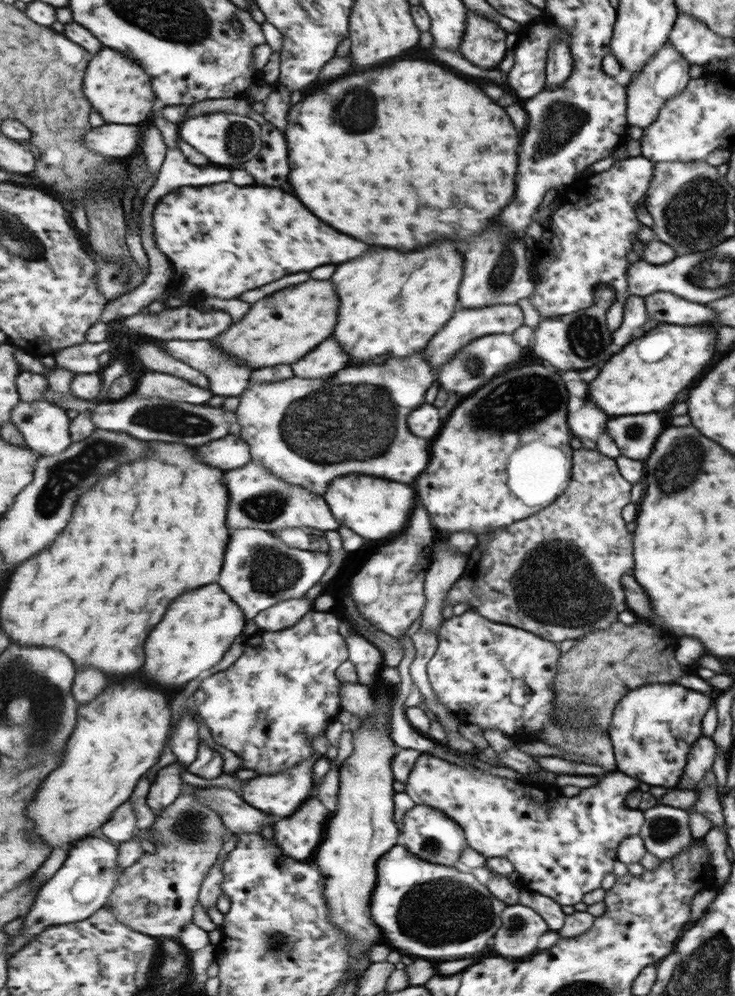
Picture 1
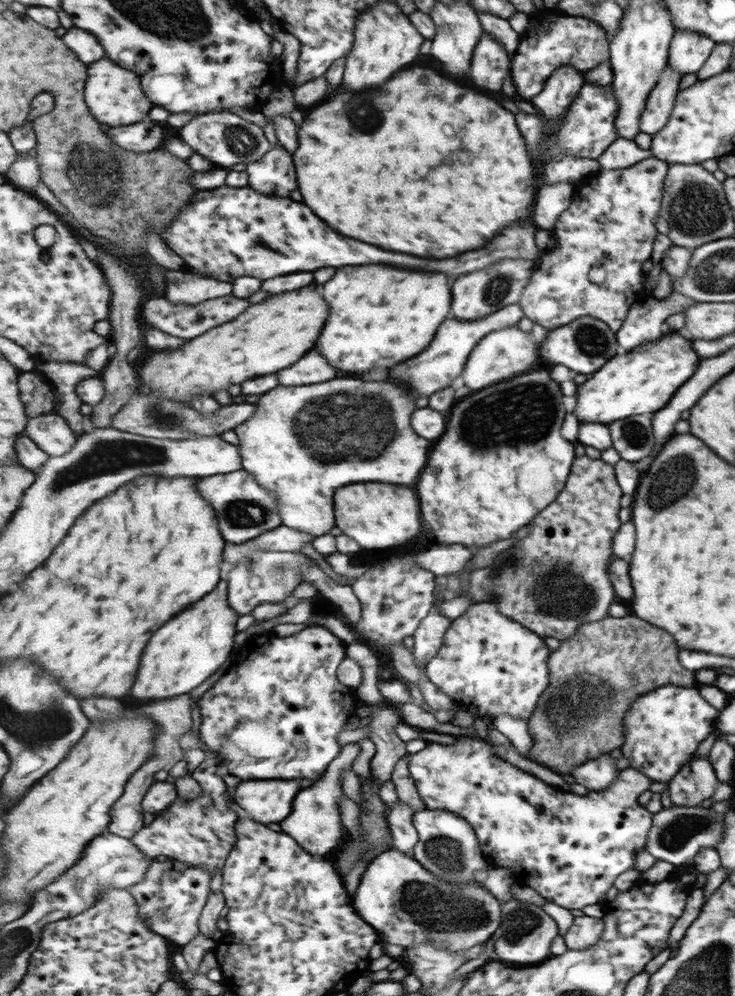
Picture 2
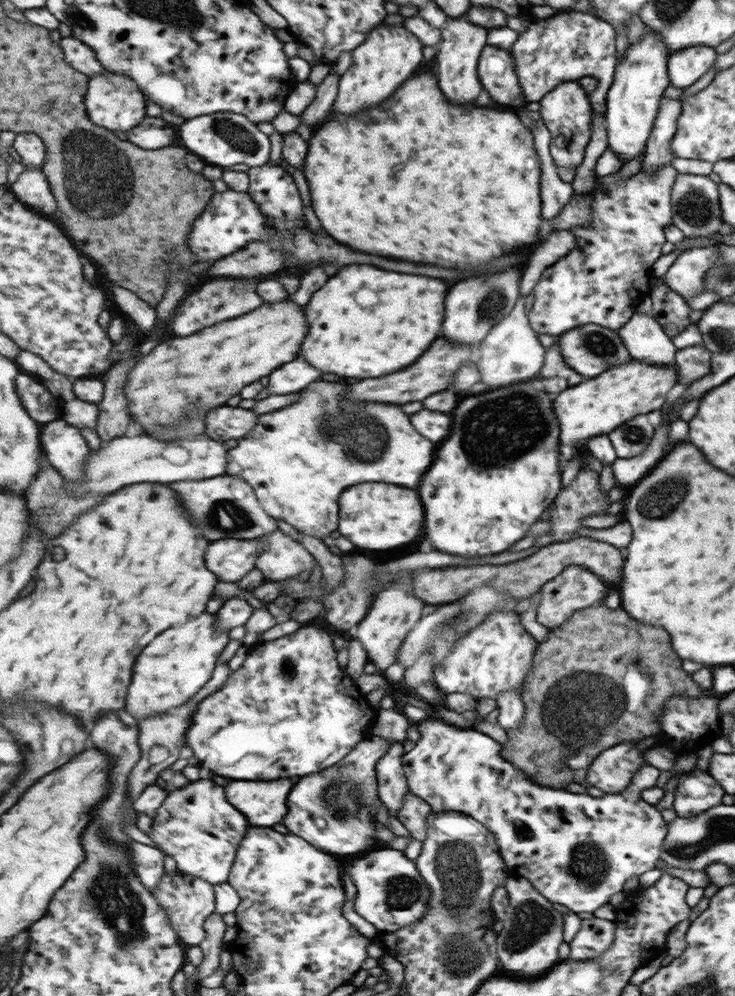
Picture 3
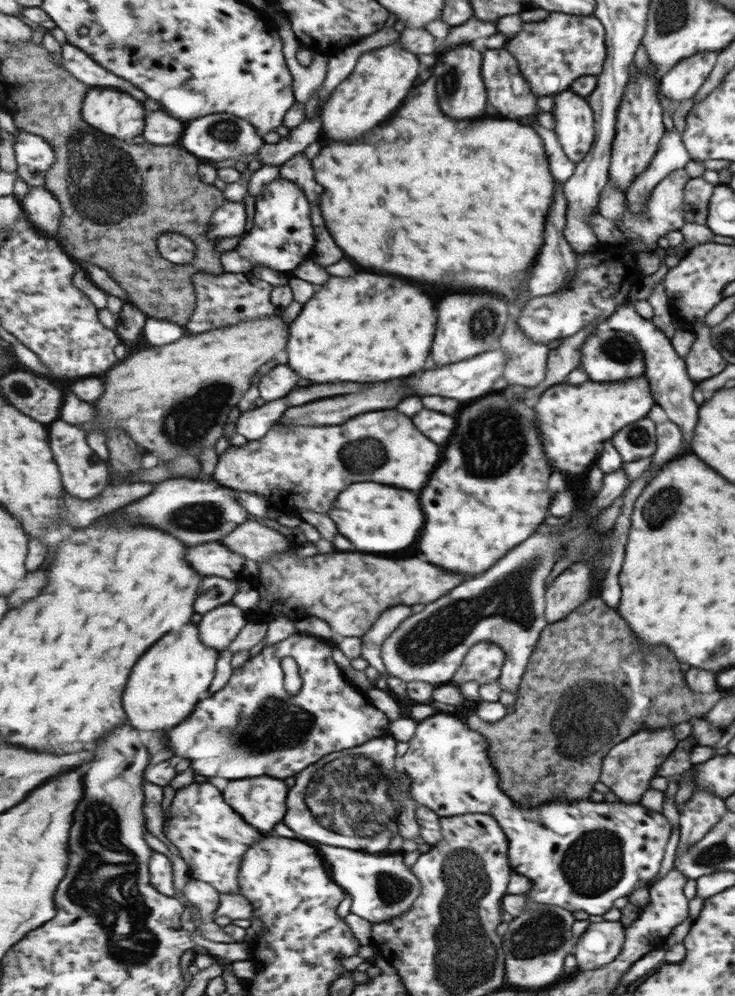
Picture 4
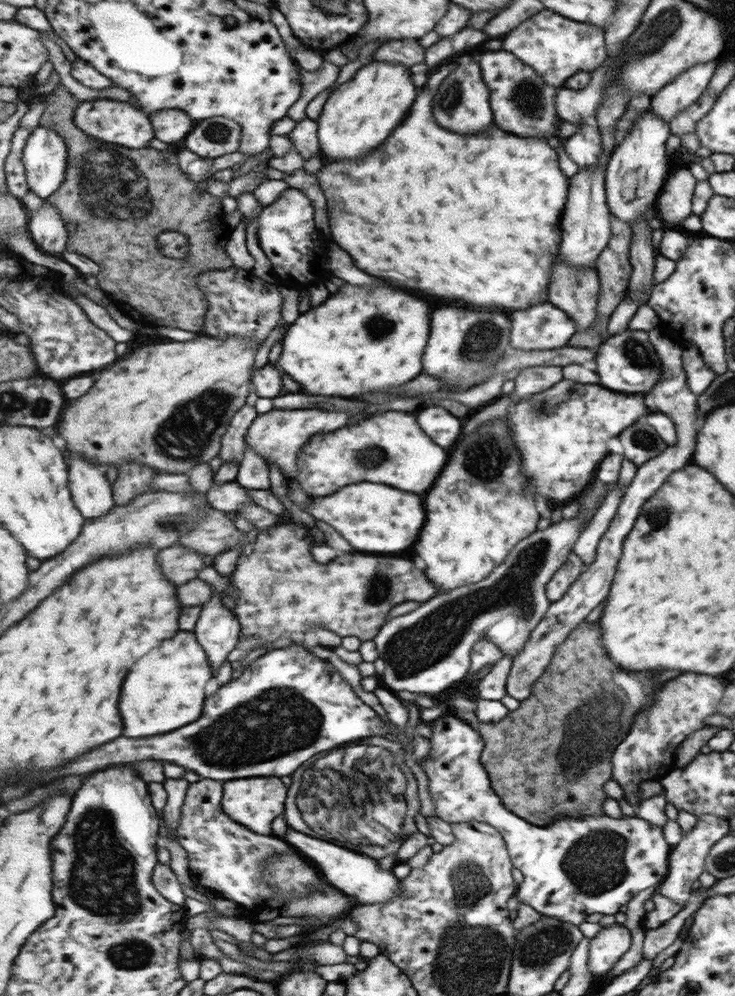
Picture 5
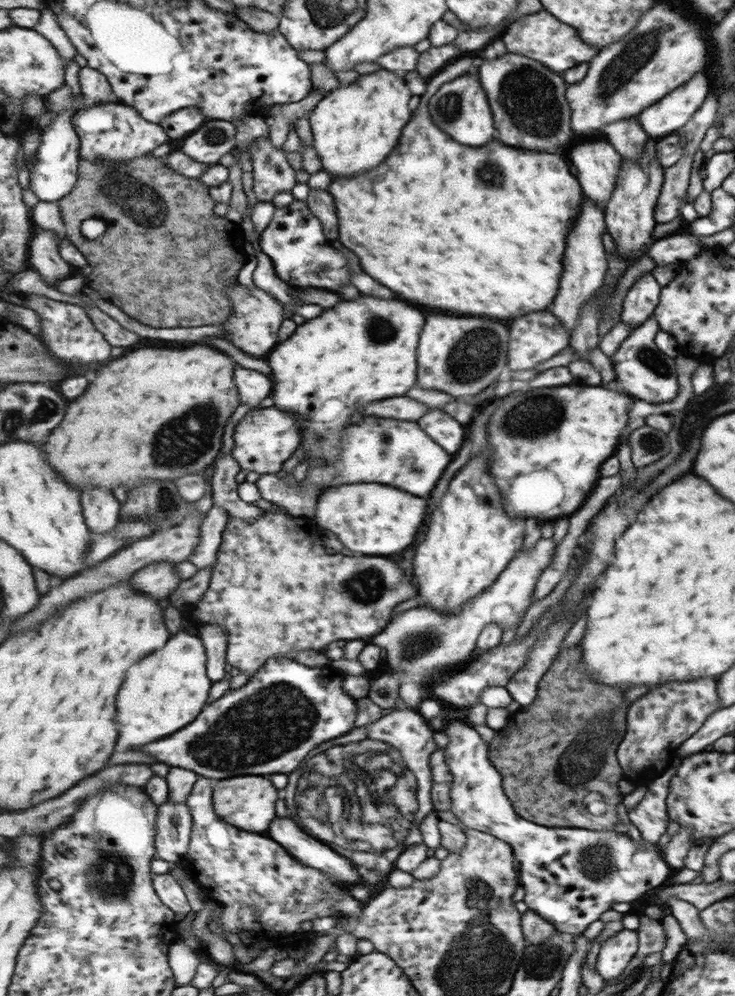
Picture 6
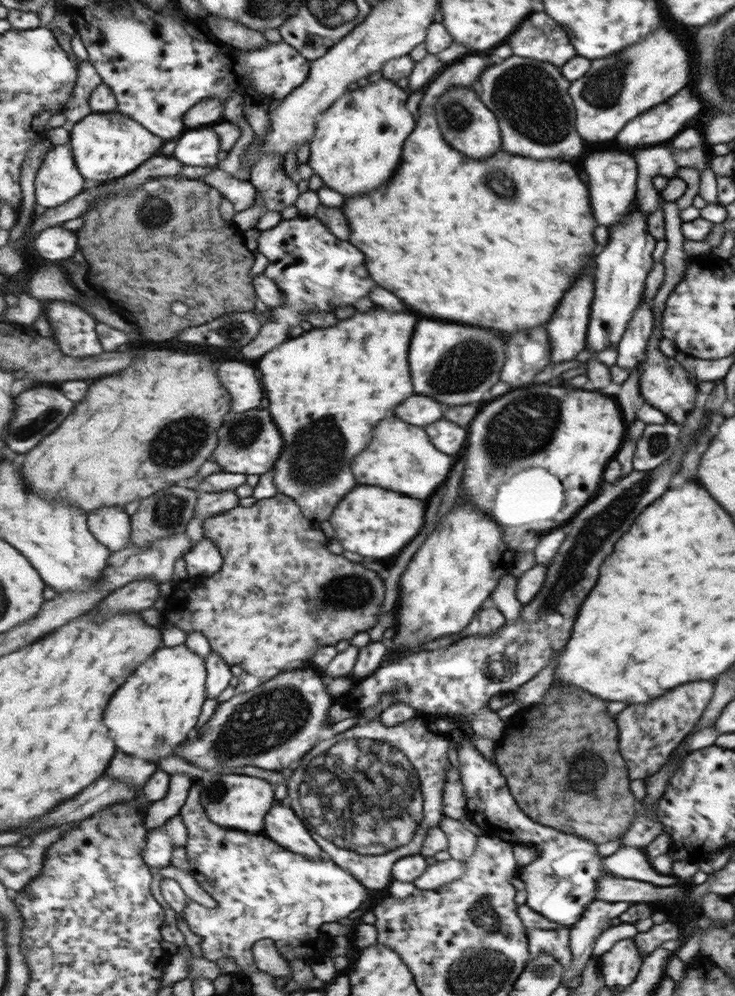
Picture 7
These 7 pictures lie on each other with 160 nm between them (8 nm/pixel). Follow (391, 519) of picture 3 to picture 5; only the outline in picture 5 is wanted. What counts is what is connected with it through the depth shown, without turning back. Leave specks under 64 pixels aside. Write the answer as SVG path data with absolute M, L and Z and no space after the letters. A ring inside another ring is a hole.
M351 484L341 488L339 492L323 498L311 497L304 511L316 521L327 522L337 528L359 552L375 552L375 554L391 554L401 552L413 546L425 526L427 514L423 508L423 500L417 494L403 492L399 488L391 488L387 484Z

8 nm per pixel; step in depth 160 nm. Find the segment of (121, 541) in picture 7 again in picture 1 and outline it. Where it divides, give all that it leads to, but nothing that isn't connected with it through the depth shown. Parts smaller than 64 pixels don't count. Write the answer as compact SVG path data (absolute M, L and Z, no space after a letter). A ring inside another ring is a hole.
M21 400L12 410L12 421L28 446L41 456L61 454L74 443L67 409L50 401Z

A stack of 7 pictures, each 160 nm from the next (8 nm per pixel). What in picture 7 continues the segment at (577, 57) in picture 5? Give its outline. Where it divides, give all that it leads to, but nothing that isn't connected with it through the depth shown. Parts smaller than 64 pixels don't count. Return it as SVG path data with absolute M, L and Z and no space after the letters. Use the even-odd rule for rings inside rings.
M537 12L509 38L517 56L545 61L558 67L565 66L576 54L576 49L564 25L557 24L549 14Z

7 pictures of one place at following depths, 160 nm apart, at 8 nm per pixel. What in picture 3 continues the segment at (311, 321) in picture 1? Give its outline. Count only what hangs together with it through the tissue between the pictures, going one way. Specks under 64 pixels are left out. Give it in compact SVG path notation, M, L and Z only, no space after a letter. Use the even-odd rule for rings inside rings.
M291 300L263 303L253 312L218 322L187 338L159 344L129 374L130 413L161 440L205 434L207 410L227 404L243 388L293 362L309 334L305 308ZM165 376L165 378L155 378ZM147 410L147 414L145 414Z

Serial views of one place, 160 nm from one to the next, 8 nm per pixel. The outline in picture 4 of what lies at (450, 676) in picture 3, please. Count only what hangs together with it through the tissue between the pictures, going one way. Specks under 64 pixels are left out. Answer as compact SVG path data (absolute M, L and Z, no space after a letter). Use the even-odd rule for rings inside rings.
M480 642L470 649L463 666L453 675L452 684L477 682L479 686L493 684L502 676L507 653L498 644Z

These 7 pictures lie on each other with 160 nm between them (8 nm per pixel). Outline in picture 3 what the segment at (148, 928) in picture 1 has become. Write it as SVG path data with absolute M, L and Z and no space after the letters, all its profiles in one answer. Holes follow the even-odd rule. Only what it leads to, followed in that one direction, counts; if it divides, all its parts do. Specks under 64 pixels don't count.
M177 873L174 876L167 874L150 891L156 897L157 902L167 911L170 923L176 929L180 940L183 940L187 947L200 946L207 936L207 929L204 927L205 920L215 912L214 884L186 873Z

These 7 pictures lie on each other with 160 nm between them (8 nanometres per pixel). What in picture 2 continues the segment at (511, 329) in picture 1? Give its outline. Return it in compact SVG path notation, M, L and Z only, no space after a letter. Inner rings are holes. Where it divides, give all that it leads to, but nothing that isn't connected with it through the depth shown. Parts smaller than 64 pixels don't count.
M517 303L492 312L479 320L461 322L461 320L455 320L455 317L453 320L445 320L445 324L441 324L441 332L437 332L437 338L433 340L433 344L425 352L421 352L421 356L415 356L415 358L399 364L397 368L393 368L391 376L401 380L403 384L409 384L409 388L417 390L419 396L431 396L433 392L437 392L441 388L457 385L460 381L457 378L463 374L465 365L477 343L492 332L518 325L524 316L526 316L524 308Z

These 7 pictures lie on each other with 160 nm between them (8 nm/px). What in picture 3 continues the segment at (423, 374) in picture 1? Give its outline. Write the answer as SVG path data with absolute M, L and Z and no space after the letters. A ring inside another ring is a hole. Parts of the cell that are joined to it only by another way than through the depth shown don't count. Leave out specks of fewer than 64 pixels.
M313 382L301 392L299 402L290 404L258 418L256 427L248 435L240 438L236 447L230 449L230 464L225 475L238 476L252 484L264 509L277 520L292 524L302 534L323 538L339 528L339 496L349 484L333 486L335 478L343 478L343 460L351 458L355 462L377 462L391 436L391 444L425 444L425 466L419 466L419 472L409 472L403 476L403 486L415 488L421 484L423 476L435 460L435 444L421 436L413 424L411 416L401 410L397 404L381 402L351 402L345 398L347 386L337 382Z

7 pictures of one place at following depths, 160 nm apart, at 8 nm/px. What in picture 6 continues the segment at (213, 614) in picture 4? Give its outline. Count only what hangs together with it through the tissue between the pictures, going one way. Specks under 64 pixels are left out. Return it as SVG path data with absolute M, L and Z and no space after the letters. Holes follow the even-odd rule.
M201 623L199 627L200 637L204 641L208 654L208 675L213 682L219 682L227 676L227 649L229 633L223 626L213 623Z

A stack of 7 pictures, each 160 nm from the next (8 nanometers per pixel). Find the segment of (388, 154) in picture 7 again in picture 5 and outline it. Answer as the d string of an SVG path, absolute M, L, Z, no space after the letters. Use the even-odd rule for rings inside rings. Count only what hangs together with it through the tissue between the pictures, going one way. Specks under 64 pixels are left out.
M371 58L371 62L363 65L346 83L337 85L329 100L323 107L323 113L317 120L319 124L318 138L324 160L351 160L371 154L379 144L383 144L393 128L397 128L403 120L403 114L411 110L417 98L417 86L413 84L411 70L401 63L381 62Z

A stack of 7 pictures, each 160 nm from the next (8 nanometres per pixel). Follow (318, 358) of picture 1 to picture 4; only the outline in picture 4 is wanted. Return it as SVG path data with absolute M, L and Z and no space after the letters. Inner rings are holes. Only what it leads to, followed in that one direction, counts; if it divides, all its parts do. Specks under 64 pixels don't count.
M281 364L269 370L264 376L259 378L259 396L265 402L271 402L287 396L294 391L295 386L299 386L301 376L287 364Z

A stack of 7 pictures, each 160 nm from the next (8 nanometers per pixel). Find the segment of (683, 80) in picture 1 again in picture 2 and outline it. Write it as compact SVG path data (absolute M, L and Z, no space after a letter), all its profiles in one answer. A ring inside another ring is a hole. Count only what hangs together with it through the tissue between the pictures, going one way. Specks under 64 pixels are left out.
M665 68L665 72L660 73L661 80L657 79L657 88L653 88L653 96L649 96L649 104L645 104L645 112L641 114L640 132L650 136L667 124L679 84L680 72L677 69Z

